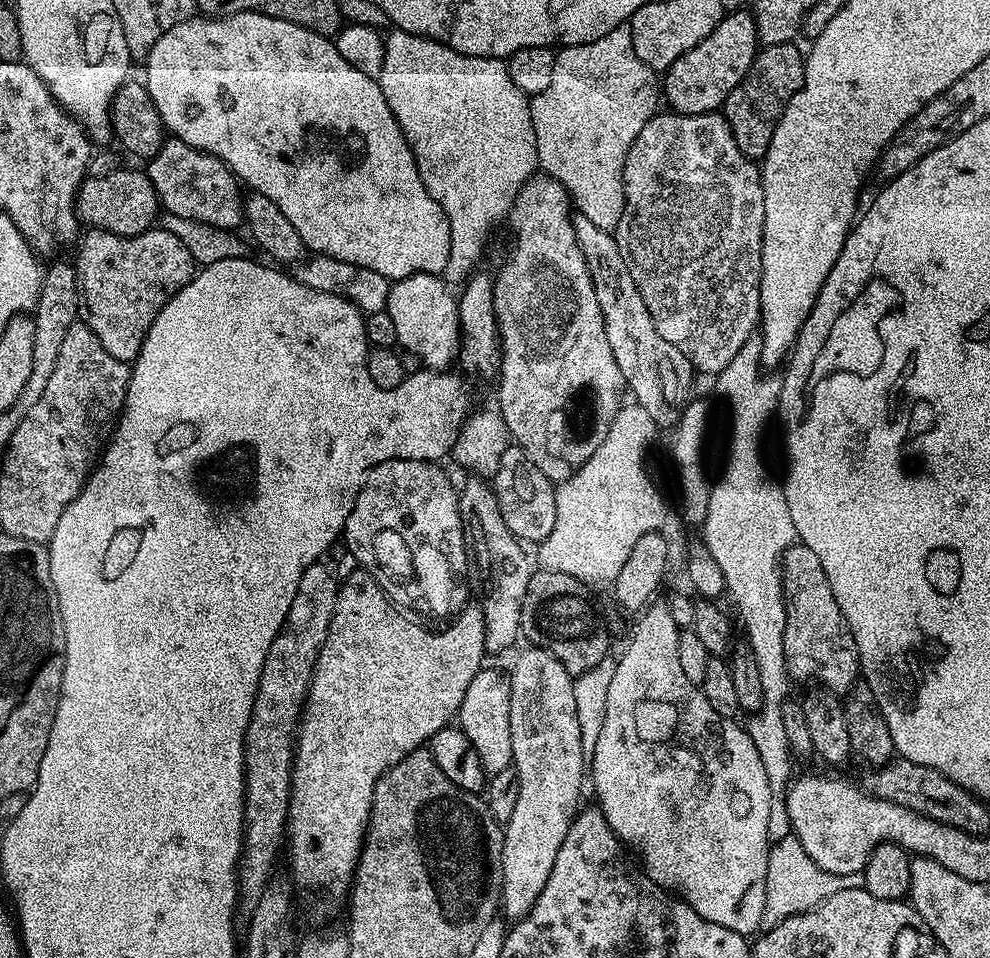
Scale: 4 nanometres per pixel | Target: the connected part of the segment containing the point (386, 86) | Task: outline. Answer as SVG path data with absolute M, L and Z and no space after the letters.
M392 30L384 36L384 57L378 79L386 106L390 106L412 148L418 174L430 198L442 206L450 222L450 258L442 279L449 286L463 285L477 271L476 262L488 238L488 231L507 217L518 190L537 175L540 167L529 97L514 86L503 59L463 56L436 40L399 30Z

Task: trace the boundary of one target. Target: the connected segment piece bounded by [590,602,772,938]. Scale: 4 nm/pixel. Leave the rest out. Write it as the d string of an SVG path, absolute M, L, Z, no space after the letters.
M652 602L639 613L636 625L632 628L632 637L628 640L628 649L624 657L616 660L614 678L610 682L610 691L606 694L606 714L602 718L602 730L598 733L598 742L594 746L594 754L590 758L590 788L596 791L595 803L600 813L606 818L610 830L620 843L640 852L639 863L644 875L664 891L675 894L684 903L689 904L698 915L706 918L706 922L714 922L718 926L726 926L726 930L734 930L739 936L748 938L760 928L762 914L766 906L766 870L768 869L768 849L766 838L766 821L770 818L770 782L766 782L766 769L762 767L762 758L758 758L758 749L750 738L747 727L740 728L732 718L719 716L706 702L704 693L697 685L686 680L682 674L681 663L678 662L678 642L682 629L675 624L667 603Z

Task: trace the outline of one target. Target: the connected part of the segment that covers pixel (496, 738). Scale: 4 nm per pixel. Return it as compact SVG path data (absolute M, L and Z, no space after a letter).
M481 667L478 674L470 678L464 697L458 701L458 727L470 738L470 746L478 752L485 773L501 772L512 767L512 743L510 742L510 679L496 668Z

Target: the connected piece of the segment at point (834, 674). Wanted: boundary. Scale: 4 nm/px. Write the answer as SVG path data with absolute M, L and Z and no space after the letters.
M795 543L785 550L780 557L780 580L784 583L784 605L788 608L786 628L784 630L784 653L789 677L796 680L816 679L817 685L827 691L844 694L861 675L860 655L854 642L854 634L850 634L850 626L830 590L830 582L826 582L826 570L822 570L822 562L802 543Z

